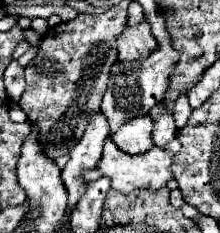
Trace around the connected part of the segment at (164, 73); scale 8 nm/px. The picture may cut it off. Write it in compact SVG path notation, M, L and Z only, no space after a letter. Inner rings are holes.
M165 42L163 46L159 46L155 50L153 56L145 58L143 62L121 62L121 60L117 60L113 64L111 74L109 74L109 84L107 84L107 90L103 96L103 104L101 104L101 112L107 116L111 132L115 128L119 128L129 118L149 114L149 110L163 98L169 76L173 74L173 64L177 60L179 60L177 52L171 48L169 42ZM133 67L139 68L139 72L133 72Z

